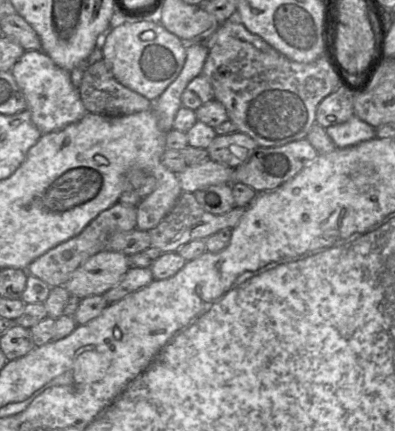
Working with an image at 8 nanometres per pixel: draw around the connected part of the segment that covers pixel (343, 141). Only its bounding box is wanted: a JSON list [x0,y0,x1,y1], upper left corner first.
[325,116,376,149]

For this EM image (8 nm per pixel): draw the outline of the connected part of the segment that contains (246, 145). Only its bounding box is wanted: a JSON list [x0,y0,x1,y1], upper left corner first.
[206,131,257,169]

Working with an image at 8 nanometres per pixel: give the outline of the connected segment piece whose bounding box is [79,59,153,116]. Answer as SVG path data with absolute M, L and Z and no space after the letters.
M104 59L84 71L79 93L88 113L120 116L153 109L152 101L115 79Z

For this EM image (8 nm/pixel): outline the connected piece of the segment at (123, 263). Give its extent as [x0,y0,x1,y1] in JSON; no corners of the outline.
[60,250,129,299]

